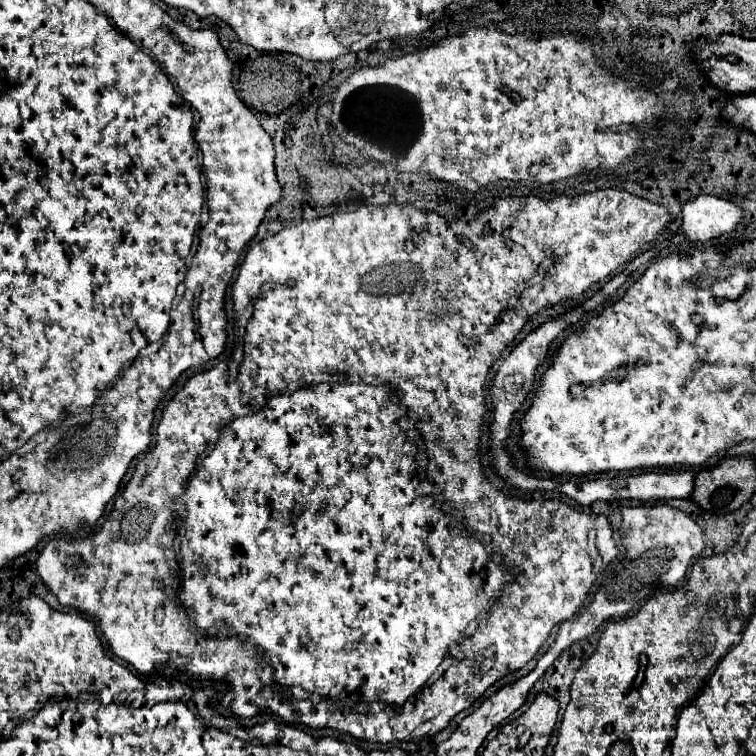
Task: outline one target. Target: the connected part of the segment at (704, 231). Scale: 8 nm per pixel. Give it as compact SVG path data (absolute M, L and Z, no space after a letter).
M697 196L683 204L681 230L689 242L707 242L735 230L741 218L743 212L739 206L717 196Z

